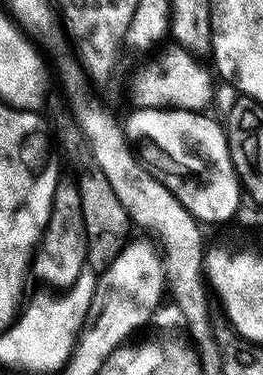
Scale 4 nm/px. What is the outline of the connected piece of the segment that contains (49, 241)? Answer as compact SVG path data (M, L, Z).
M70 178L58 180L53 193L53 205L49 213L47 228L43 231L43 238L35 248L33 256L33 275L43 283L48 283L51 289L66 289L72 284L80 282L82 271L85 271L87 262L87 238L85 237L85 217L81 217L81 193L78 186Z

